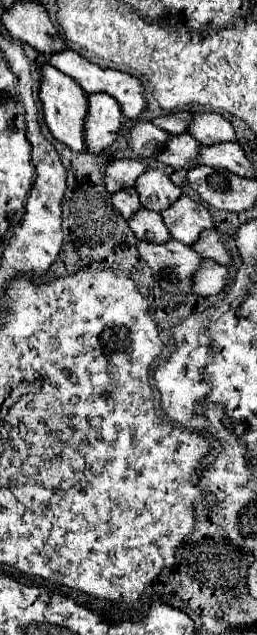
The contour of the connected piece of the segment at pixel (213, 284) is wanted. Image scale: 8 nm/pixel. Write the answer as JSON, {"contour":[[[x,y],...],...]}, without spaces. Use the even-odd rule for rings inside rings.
{"contour":[[[202,258],[202,264],[198,266],[198,272],[194,274],[194,294],[200,296],[212,296],[218,294],[226,284],[226,266]]]}

